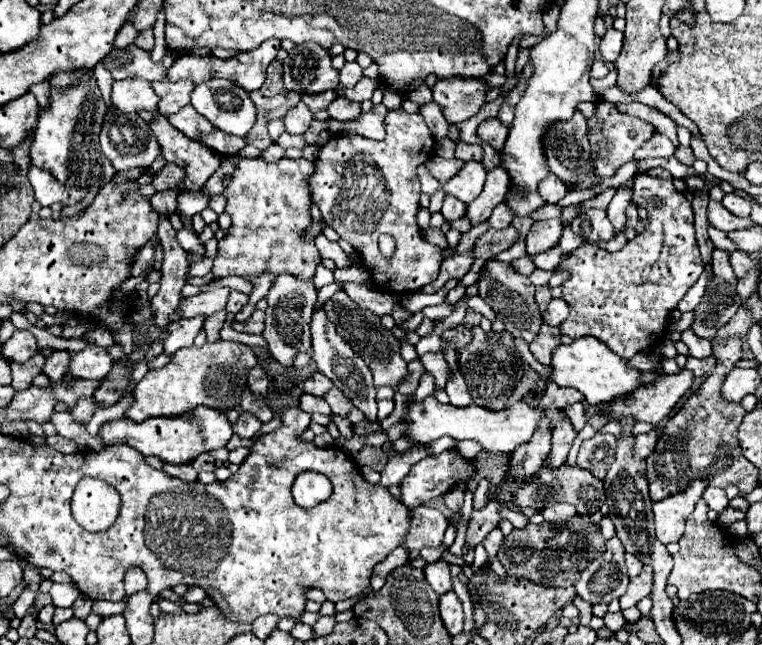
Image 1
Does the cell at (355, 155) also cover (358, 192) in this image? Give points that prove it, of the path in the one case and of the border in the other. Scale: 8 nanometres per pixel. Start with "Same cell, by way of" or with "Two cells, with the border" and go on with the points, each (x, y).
Same cell, by way of (358, 174)

